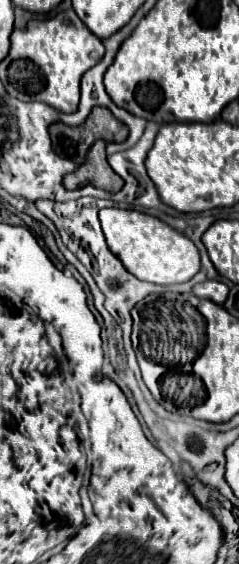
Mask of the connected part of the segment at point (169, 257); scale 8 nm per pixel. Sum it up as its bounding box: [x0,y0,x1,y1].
[99,208,201,284]

